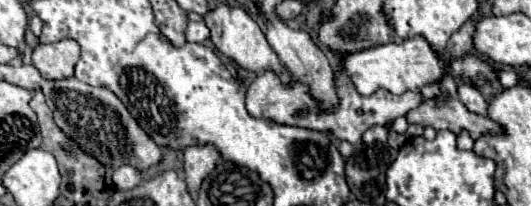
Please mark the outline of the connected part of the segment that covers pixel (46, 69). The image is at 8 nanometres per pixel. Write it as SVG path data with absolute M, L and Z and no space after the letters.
M60 40L54 44L40 44L34 48L32 62L46 80L62 80L74 76L74 66L80 58L76 40Z

